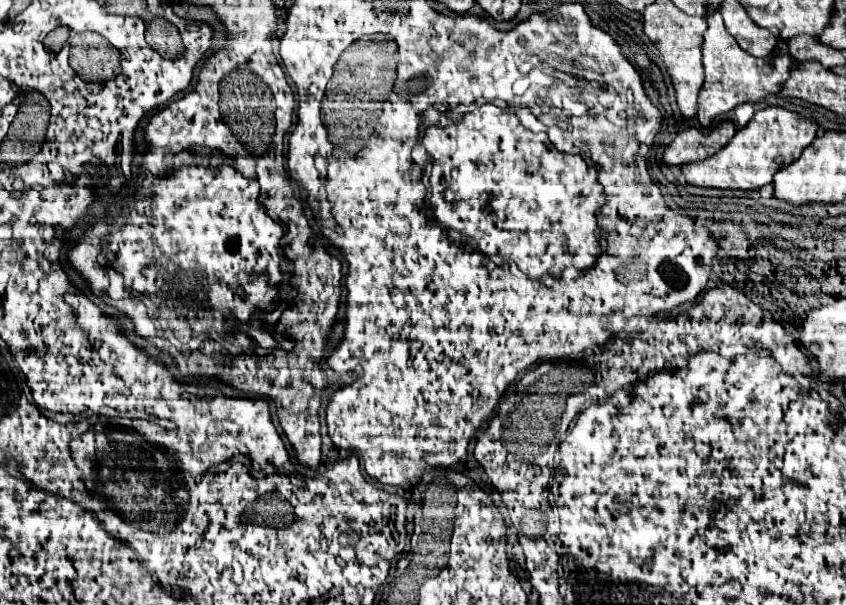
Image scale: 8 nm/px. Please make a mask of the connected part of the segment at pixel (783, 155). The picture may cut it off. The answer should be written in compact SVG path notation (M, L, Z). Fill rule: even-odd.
M767 106L765 110L755 112L749 124L731 138L731 142L719 150L715 156L693 162L681 168L687 184L703 188L721 188L721 190L757 190L773 182L775 172L783 166L795 162L801 152L813 142L817 124L807 118L797 116L779 106Z

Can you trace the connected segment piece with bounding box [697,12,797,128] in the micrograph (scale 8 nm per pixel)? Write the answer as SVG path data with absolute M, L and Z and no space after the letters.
M719 12L707 16L707 30L703 34L703 68L705 82L699 92L699 114L697 120L703 128L711 128L717 116L727 114L739 104L759 102L769 94L779 94L783 84L789 78L789 72L797 66L797 62L787 54L787 42L779 42L775 48L773 62L765 62L763 58L753 58L739 48L735 38L723 26L723 18Z

